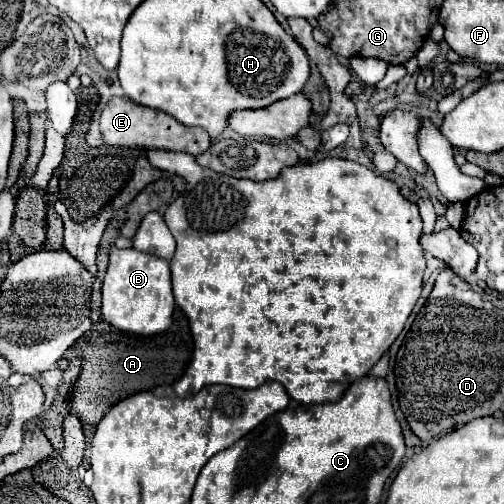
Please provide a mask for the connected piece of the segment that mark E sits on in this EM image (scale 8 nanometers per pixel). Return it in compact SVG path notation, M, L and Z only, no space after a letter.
M111 97L107 107L99 117L101 139L107 145L123 145L123 147L139 147L139 149L169 149L169 151L185 151L191 155L201 155L209 149L211 141L205 129L193 129L173 121L167 113L157 109L149 109L145 105L137 105L127 97Z

